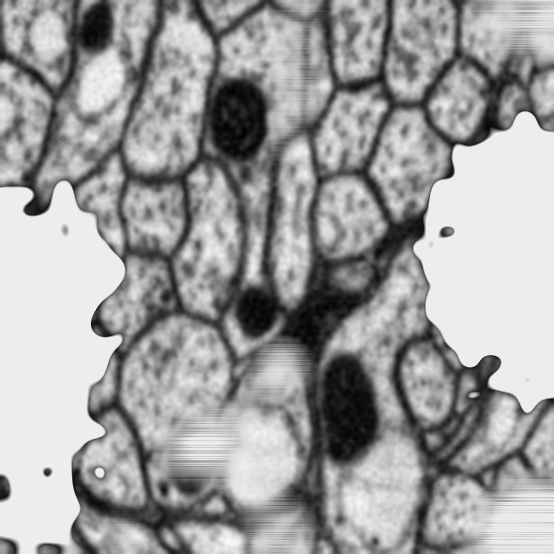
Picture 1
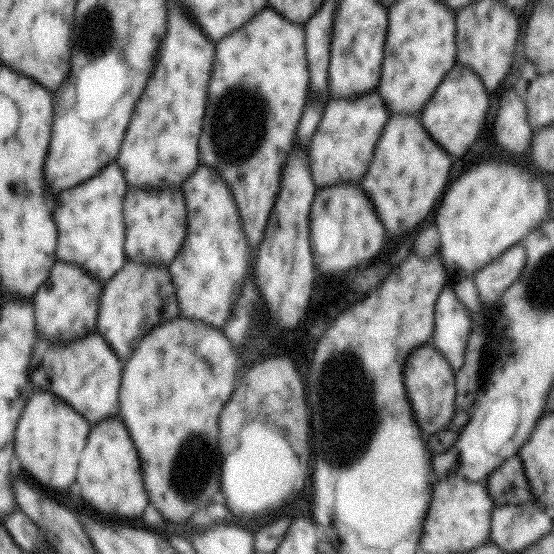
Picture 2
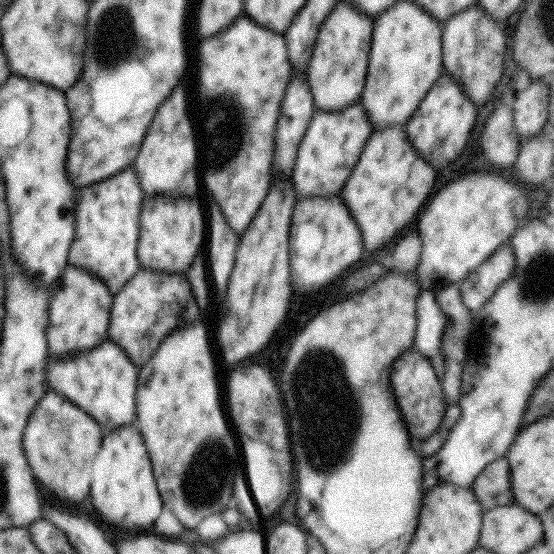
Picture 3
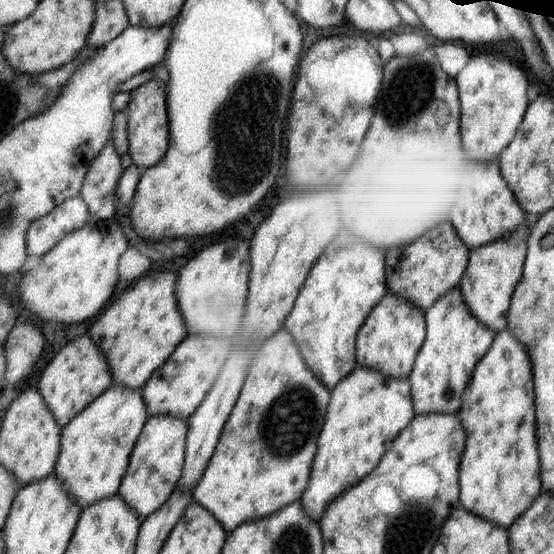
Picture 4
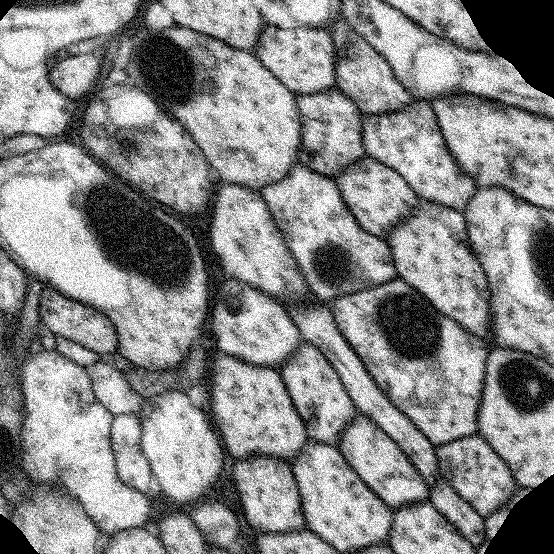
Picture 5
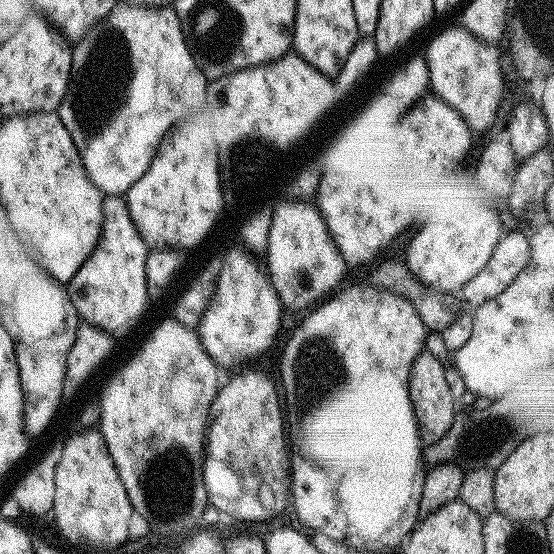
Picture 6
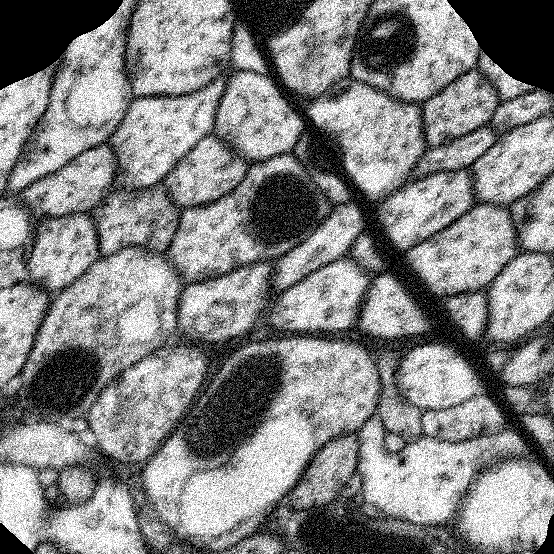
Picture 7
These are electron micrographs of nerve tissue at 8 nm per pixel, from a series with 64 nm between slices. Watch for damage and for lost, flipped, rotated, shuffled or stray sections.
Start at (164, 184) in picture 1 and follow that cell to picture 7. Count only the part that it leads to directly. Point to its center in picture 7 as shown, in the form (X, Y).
(210, 169)

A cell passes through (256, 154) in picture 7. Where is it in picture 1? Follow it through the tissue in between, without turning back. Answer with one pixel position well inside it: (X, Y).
(163, 138)

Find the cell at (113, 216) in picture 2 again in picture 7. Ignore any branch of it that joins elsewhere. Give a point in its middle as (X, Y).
(156, 132)

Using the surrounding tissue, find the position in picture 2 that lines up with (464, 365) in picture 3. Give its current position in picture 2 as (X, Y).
(480, 364)

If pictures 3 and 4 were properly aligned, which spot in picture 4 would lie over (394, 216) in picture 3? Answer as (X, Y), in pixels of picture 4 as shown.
(134, 308)

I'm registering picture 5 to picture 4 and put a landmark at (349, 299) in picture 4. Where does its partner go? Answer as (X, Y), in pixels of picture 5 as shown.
(329, 222)

